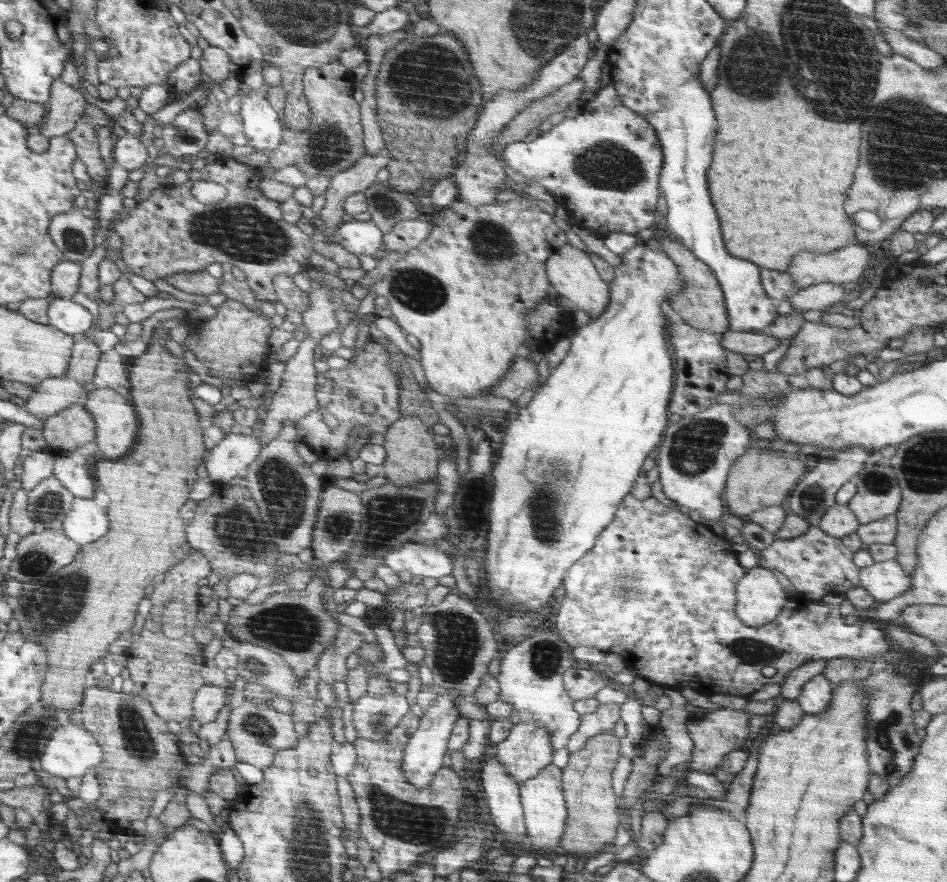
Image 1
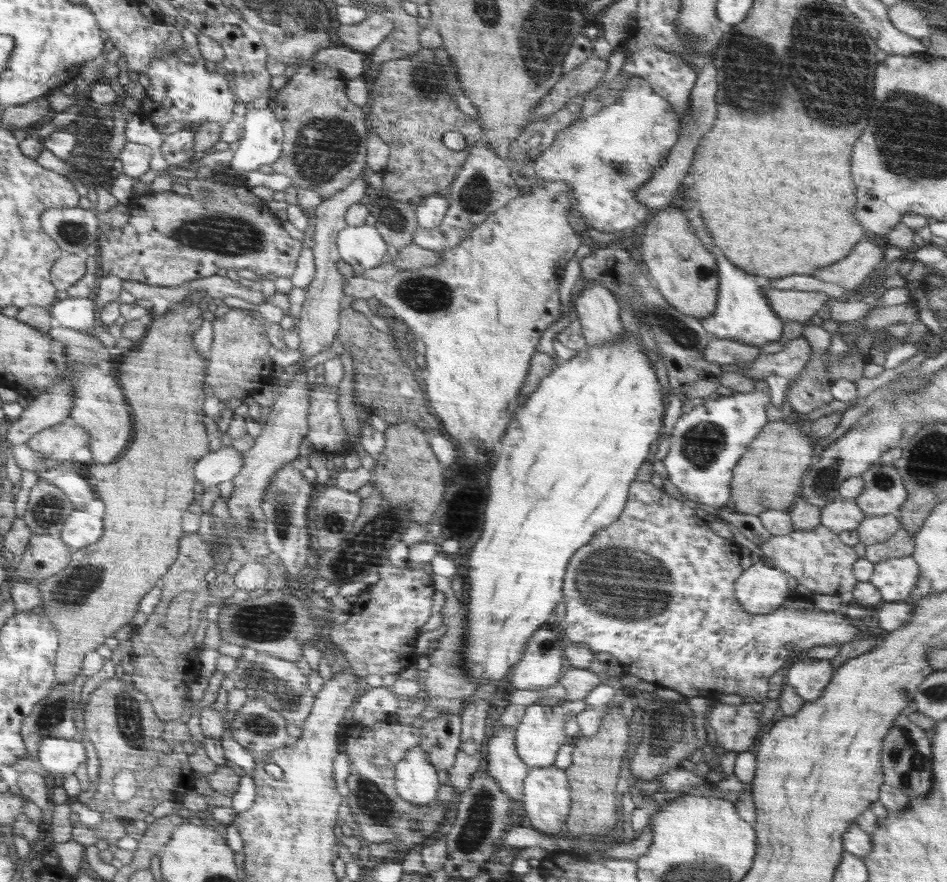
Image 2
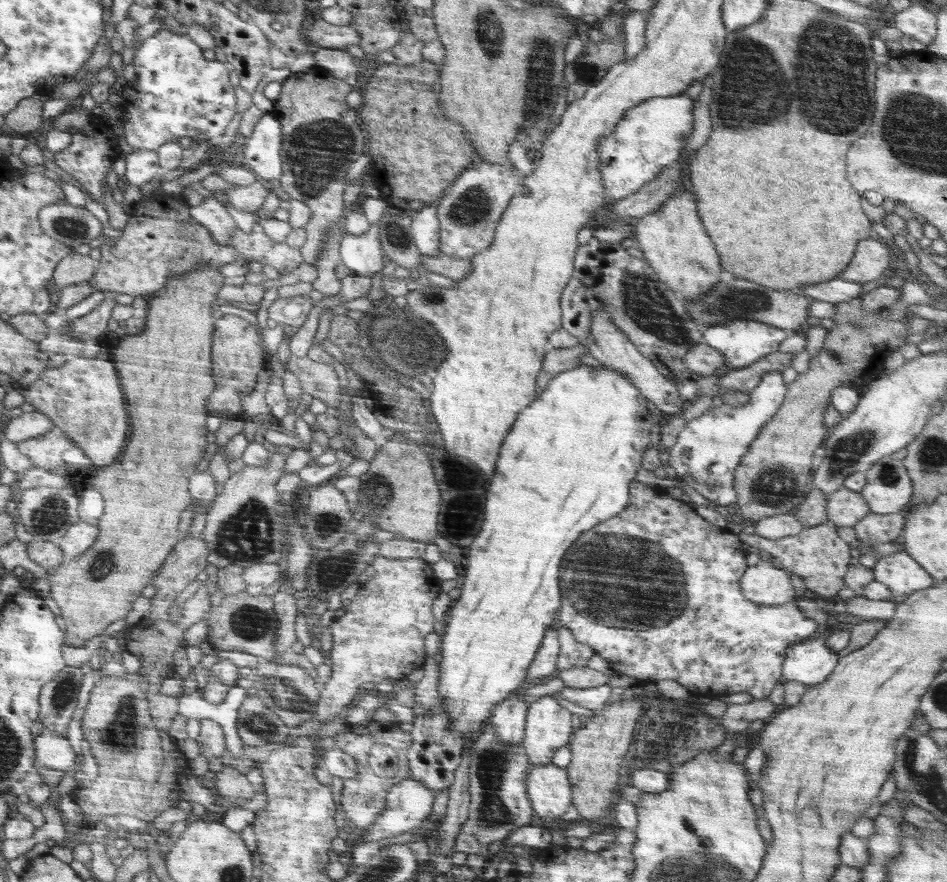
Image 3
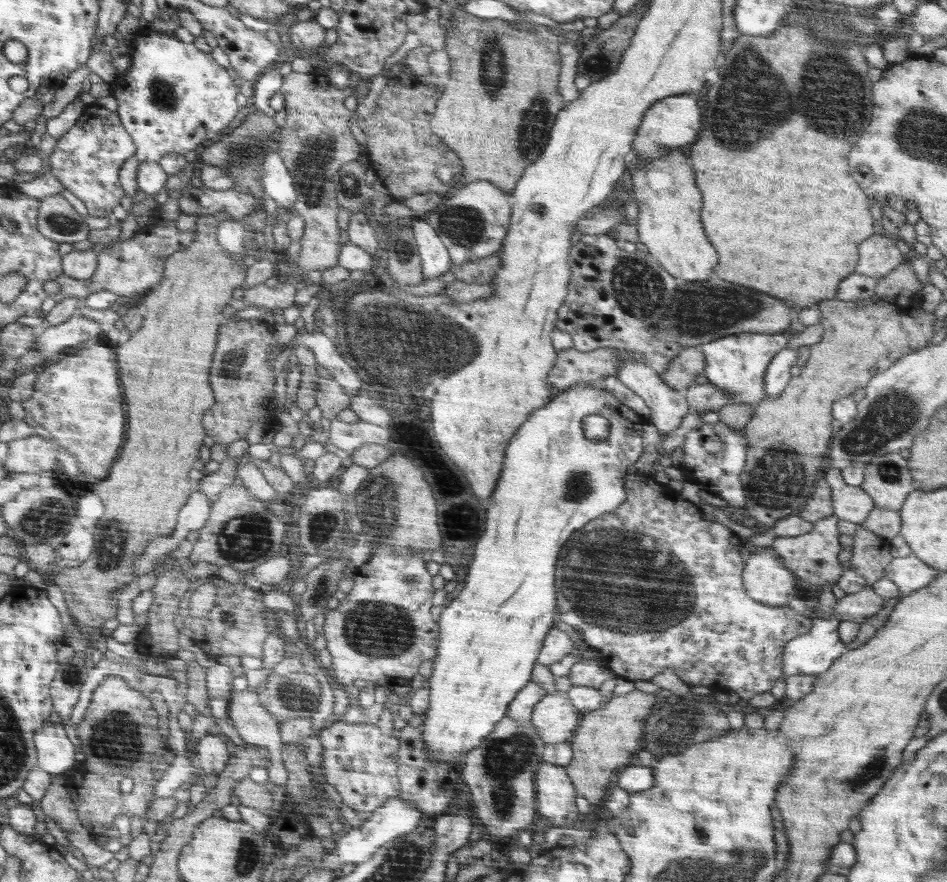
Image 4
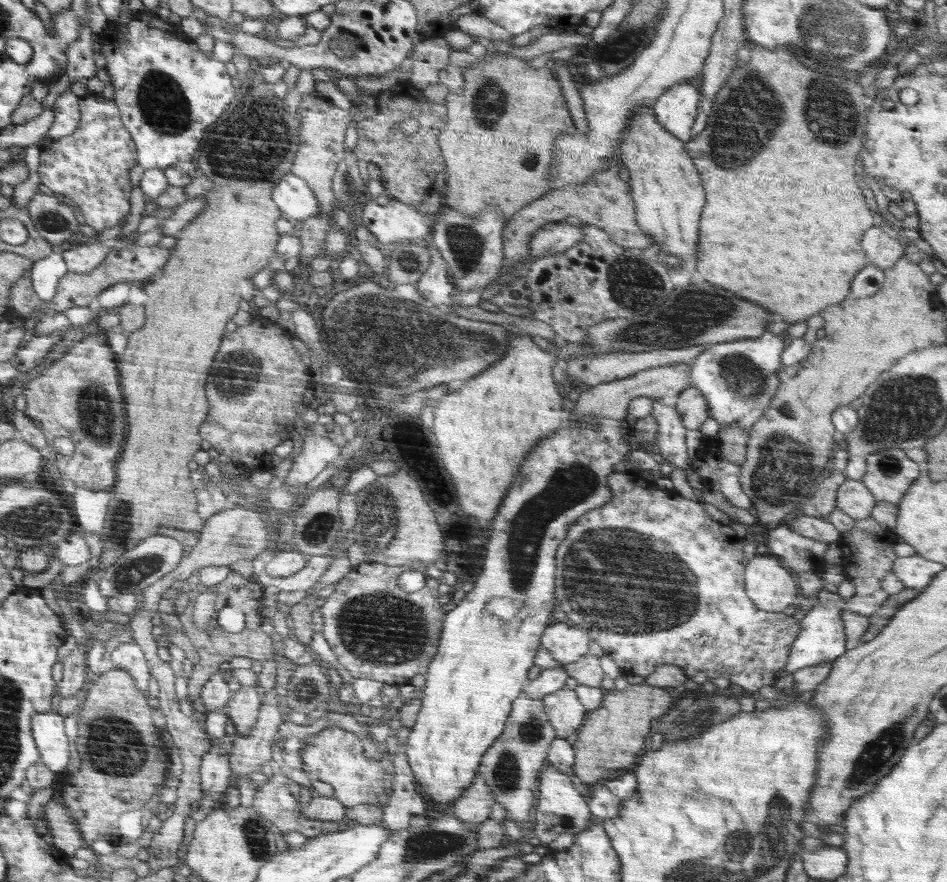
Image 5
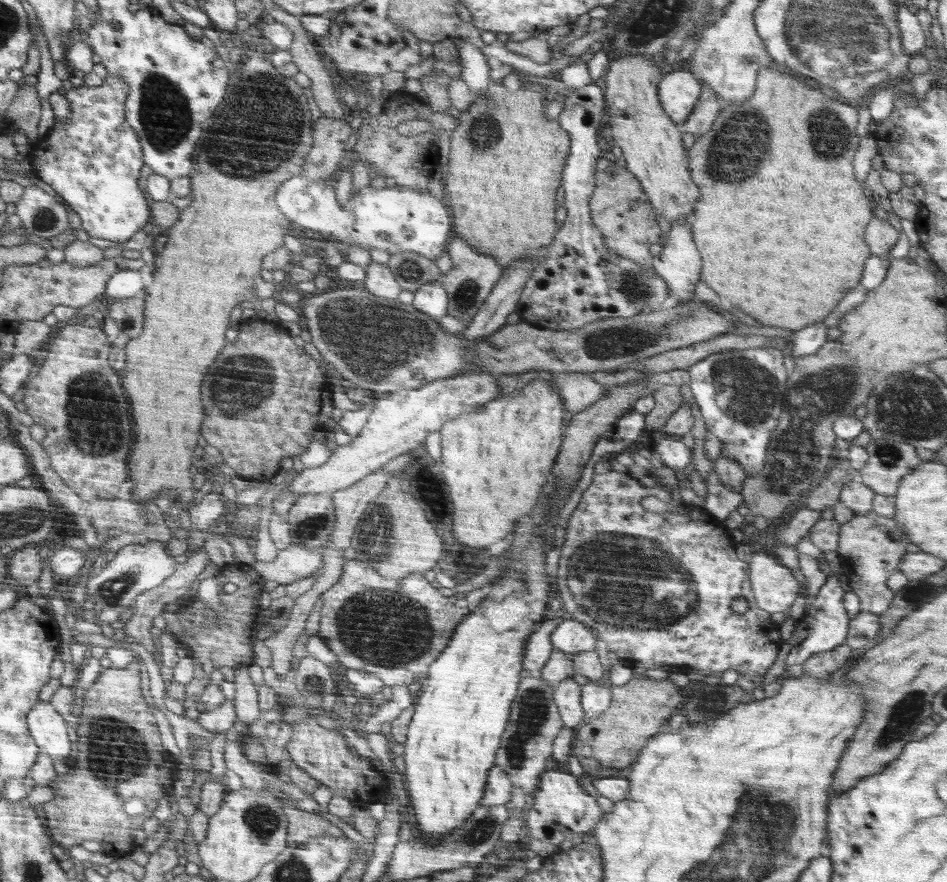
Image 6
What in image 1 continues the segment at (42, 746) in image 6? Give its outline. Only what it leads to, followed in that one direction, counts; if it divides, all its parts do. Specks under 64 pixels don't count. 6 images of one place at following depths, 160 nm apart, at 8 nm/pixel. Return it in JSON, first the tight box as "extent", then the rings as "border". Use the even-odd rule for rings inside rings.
{"extent":[41,721,102,777],"border":[[[68,721],[50,736],[41,756],[41,769],[52,777],[83,777],[100,762],[102,746],[94,734]]]}

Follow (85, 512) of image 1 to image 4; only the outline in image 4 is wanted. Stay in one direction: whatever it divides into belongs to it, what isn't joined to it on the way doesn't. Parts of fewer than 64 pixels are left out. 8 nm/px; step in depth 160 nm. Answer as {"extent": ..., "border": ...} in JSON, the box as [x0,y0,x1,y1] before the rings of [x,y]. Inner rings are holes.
{"extent":[57,524,95,560],"border":[[[75,524],[57,546],[58,557],[66,558],[66,560],[86,560],[95,547],[94,538],[92,530]]]}

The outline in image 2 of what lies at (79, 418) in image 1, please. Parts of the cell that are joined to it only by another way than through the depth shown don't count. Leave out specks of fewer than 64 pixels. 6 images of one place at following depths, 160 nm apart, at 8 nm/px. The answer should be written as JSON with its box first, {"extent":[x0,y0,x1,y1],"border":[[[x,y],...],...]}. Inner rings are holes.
{"extent":[27,416,89,464],"border":[[[69,416],[55,427],[37,432],[27,443],[30,450],[44,457],[50,463],[67,464],[72,453],[78,448],[87,446],[89,434],[78,426]]]}

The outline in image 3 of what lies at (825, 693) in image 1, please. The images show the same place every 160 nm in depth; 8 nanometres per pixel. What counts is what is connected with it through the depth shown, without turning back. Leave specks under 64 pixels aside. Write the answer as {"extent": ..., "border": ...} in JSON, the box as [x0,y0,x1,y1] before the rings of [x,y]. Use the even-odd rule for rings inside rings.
{"extent":[779,628,840,688],"border":[[[828,628],[811,640],[798,641],[787,647],[779,678],[807,688],[827,680],[840,660],[837,652],[826,646],[826,639],[832,631]]]}

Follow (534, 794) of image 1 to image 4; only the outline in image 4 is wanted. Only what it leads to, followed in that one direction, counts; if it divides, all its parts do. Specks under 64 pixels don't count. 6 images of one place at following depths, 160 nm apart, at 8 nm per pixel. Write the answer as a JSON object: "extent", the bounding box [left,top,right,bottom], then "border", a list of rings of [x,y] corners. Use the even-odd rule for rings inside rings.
{"extent":[536,762,578,826],"border":[[[543,762],[536,775],[536,788],[541,816],[551,821],[551,826],[573,826],[578,818],[574,782],[568,780],[564,767]]]}

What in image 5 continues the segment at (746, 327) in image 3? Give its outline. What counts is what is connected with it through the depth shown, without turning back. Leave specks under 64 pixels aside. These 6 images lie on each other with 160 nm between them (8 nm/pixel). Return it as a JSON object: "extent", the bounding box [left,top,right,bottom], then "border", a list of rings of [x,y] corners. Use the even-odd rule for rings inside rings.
{"extent":[689,330,787,433],"border":[[[767,330],[760,337],[708,345],[695,358],[689,377],[692,384],[705,396],[709,416],[721,427],[737,424],[744,432],[749,433],[758,419],[764,416],[780,386],[782,378],[779,378],[777,372],[781,367],[781,354],[787,344],[785,336],[774,335]]]}

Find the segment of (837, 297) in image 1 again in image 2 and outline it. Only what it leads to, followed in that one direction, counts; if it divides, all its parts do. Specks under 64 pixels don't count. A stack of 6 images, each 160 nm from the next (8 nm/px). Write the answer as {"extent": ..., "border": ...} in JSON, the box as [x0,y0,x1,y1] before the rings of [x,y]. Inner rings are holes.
{"extent":[761,285,830,323],"border":[[[768,285],[763,286],[761,292],[783,323],[808,321],[830,298],[823,292],[778,290]]]}

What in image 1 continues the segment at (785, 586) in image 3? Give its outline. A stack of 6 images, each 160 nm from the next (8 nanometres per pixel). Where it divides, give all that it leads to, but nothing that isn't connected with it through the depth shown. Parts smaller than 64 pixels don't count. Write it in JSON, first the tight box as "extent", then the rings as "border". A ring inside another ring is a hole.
{"extent":[736,567,787,627],"border":[[[753,567],[737,582],[736,616],[746,625],[759,627],[780,614],[787,599],[770,569]]]}

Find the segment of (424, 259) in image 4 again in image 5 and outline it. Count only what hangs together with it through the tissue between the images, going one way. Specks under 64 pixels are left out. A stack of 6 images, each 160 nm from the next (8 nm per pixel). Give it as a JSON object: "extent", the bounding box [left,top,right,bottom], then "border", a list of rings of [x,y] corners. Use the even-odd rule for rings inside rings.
{"extent":[416,239,455,307],"border":[[[430,239],[423,245],[427,248],[428,256],[431,257],[431,265],[416,284],[420,296],[427,304],[434,307],[453,304],[451,292],[455,290],[455,287],[448,280],[449,265],[442,259],[442,255],[438,253],[438,249],[434,247]]]}

